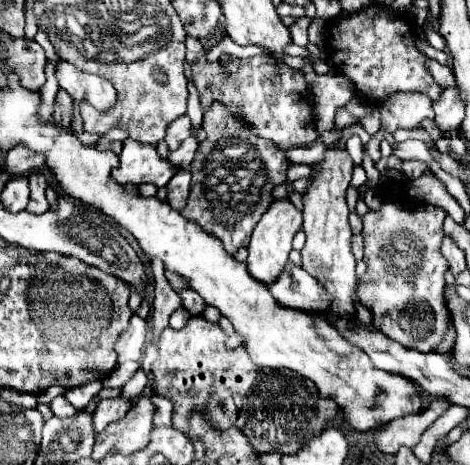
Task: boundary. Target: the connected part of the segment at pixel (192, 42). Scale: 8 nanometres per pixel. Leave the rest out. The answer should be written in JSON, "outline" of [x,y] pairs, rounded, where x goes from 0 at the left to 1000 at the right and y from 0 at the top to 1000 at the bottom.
{"outline":[[[398,80],[398,88],[394,88],[394,97],[398,97],[398,135],[402,140],[411,140],[415,131],[419,131],[419,123],[428,123],[432,118],[432,92],[428,88],[419,88],[419,84],[406,84],[406,80]]]}

